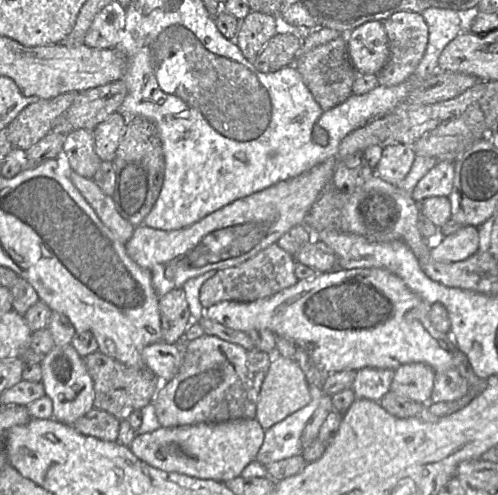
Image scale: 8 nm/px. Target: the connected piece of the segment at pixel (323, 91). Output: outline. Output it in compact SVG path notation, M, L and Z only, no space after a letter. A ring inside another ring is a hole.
M340 36L326 44L320 45L305 55L297 56L295 68L322 110L330 110L345 102L352 94L352 87L359 74L348 53L346 36Z

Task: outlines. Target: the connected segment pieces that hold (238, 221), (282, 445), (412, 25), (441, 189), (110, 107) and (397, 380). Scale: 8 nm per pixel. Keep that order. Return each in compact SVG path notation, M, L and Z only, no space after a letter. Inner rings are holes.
M393 114L373 120L349 133L340 143L334 157L294 178L278 182L262 191L238 199L207 215L198 222L178 230L165 231L145 225L136 226L127 241L129 257L151 275L158 297L210 270L239 266L277 241L291 228L304 225L305 217L323 190L331 185L337 163L350 155L363 152L372 145L381 145L396 123Z
M312 387L311 394L311 401L305 407L265 430L264 441L255 459L240 476L268 477L266 465L302 454L302 432L324 395L321 390L313 390Z
M401 11L383 21L388 37L390 57L384 68L377 74L378 85L396 86L410 78L425 54L428 44L428 26L421 13Z
M439 161L416 184L411 198L417 203L429 197L448 197L453 187L455 163Z
M122 80L81 92L77 95L72 105L54 121L51 132L68 135L69 133L80 129L93 131L110 115L118 112L126 95L127 87Z
M409 363L394 373L390 391L417 403L430 403L435 370L425 363Z

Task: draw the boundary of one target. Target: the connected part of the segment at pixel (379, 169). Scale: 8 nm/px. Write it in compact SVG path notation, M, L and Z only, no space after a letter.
M405 144L384 147L374 174L393 185L398 185L409 173L416 157L411 146Z

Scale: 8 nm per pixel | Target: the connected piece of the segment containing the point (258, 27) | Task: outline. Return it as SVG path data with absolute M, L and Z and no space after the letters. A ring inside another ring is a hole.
M250 11L242 21L239 21L236 45L247 60L254 60L275 35L274 16Z

